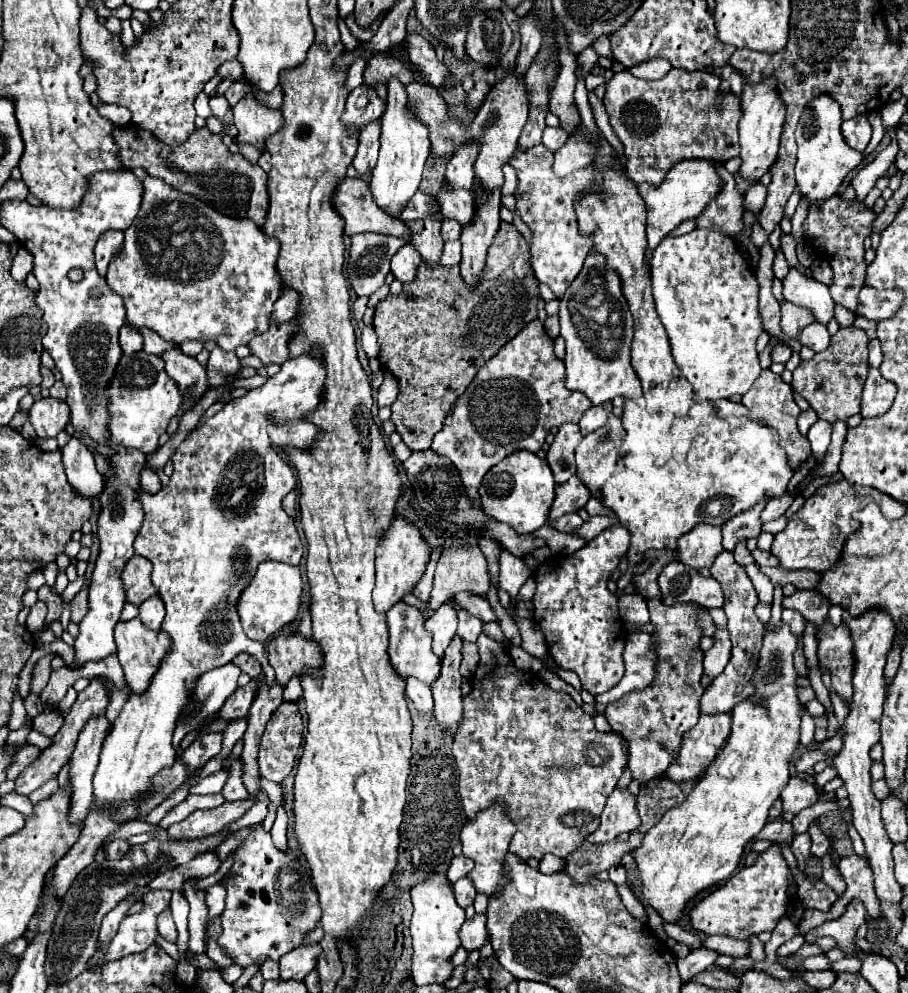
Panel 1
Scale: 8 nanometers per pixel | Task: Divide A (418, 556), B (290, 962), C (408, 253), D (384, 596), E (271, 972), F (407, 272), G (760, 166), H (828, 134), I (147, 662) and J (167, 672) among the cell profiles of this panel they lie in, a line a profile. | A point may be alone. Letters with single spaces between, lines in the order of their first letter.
A D
B
C F
E
G
H
I
J

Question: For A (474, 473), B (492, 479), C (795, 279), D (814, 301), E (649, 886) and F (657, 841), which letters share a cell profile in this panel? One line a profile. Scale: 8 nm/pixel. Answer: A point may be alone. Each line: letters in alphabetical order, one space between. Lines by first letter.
A
B
C D
E F

